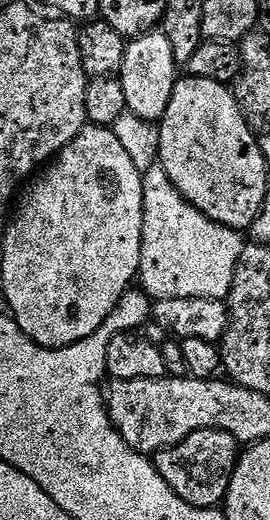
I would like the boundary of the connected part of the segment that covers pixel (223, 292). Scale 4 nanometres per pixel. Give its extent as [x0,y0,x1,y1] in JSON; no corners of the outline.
[138,162,247,301]

